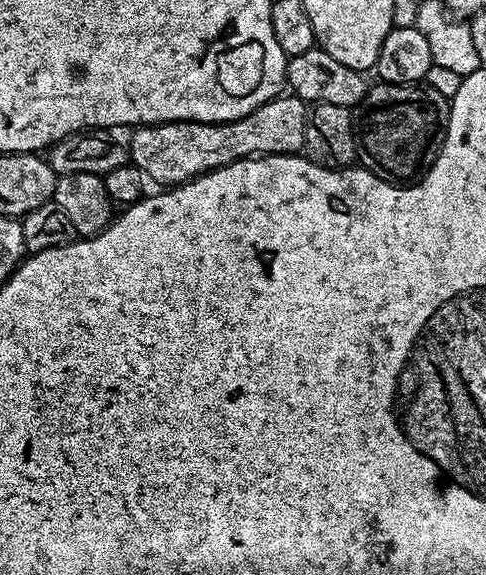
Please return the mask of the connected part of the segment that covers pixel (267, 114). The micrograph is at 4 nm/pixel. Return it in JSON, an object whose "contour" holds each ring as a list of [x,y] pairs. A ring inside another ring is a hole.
{"contour":[[[282,95],[234,121],[172,121],[143,125],[134,128],[133,138],[128,138],[129,160],[145,172],[150,182],[158,181],[161,184],[158,186],[184,185],[201,173],[242,161],[244,157],[266,153],[300,154],[305,148],[308,114],[306,102],[292,95]]]}

